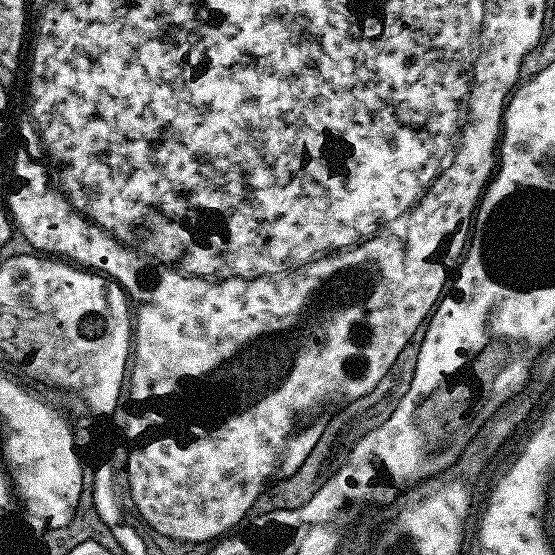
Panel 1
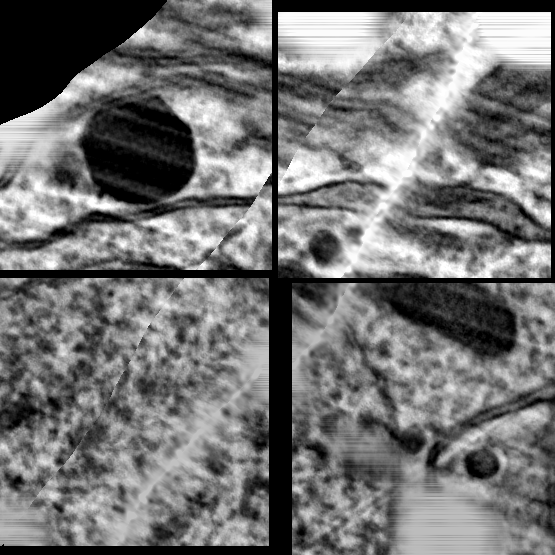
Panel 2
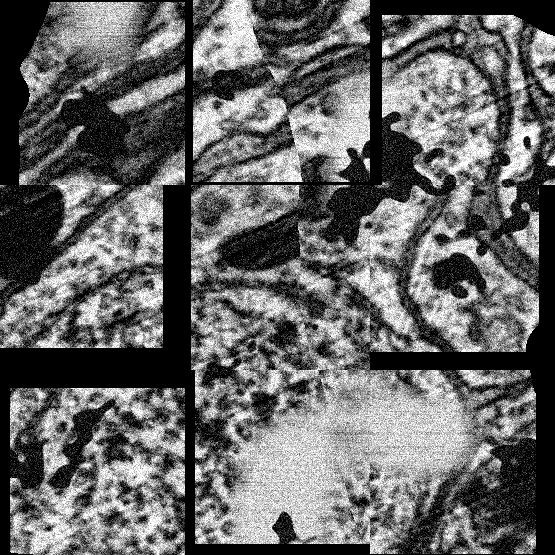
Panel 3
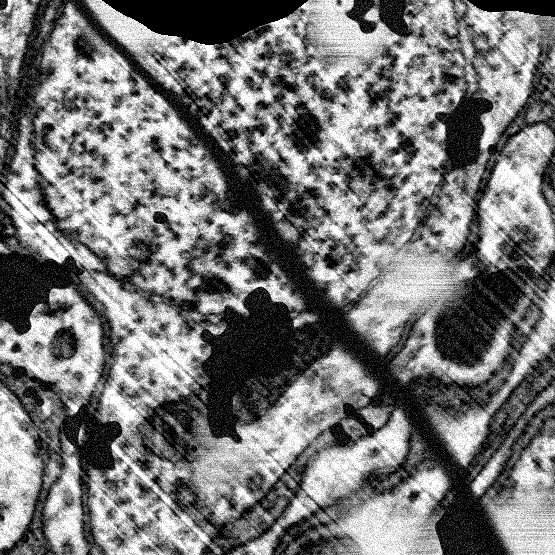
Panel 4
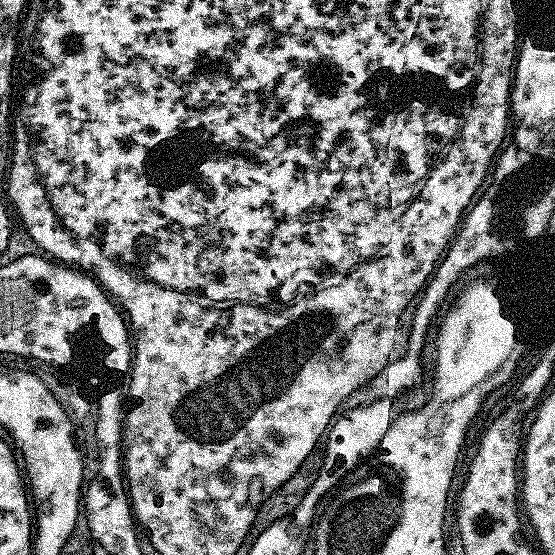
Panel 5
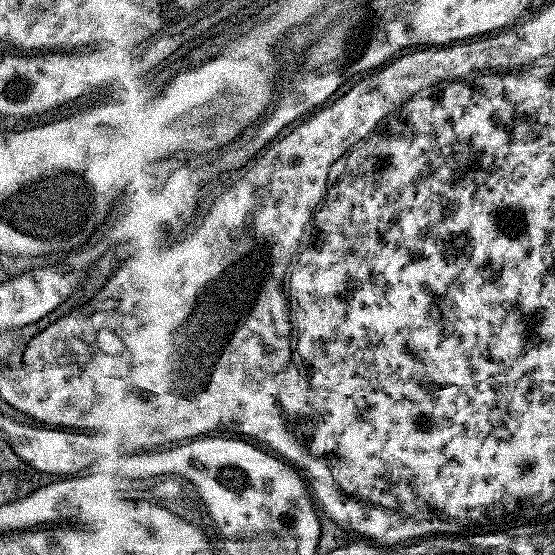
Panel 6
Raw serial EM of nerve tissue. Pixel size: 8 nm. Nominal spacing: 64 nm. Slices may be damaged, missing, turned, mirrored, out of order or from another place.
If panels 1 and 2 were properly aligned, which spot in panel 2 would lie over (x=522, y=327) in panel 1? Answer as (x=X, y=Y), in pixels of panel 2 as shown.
(x=220, y=115)

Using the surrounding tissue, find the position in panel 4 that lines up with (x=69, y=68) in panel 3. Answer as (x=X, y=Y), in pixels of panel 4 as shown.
(x=511, y=497)

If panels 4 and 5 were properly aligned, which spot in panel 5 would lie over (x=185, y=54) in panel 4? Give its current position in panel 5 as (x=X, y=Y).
(x=192, y=22)

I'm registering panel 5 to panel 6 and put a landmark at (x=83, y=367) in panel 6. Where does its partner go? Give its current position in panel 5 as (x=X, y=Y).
(x=194, y=516)

